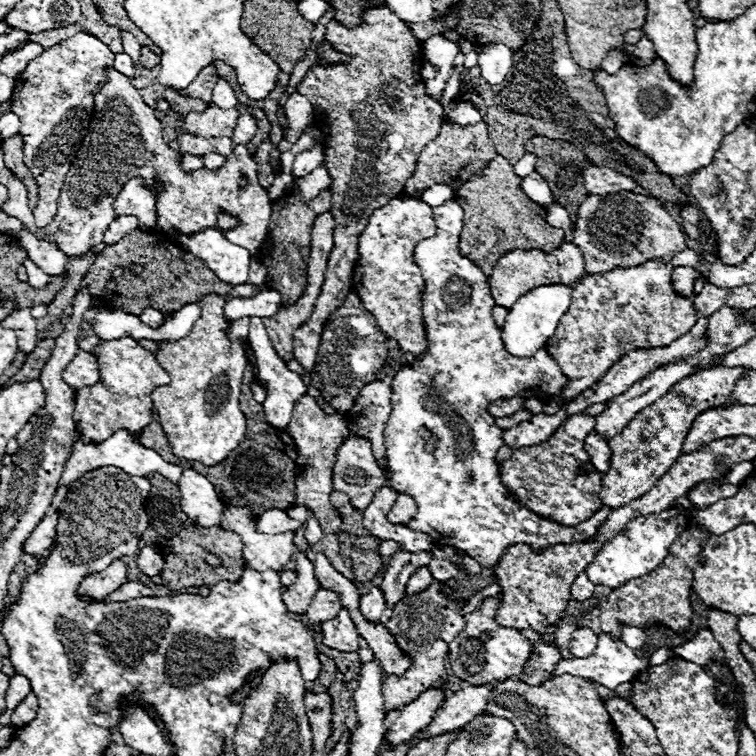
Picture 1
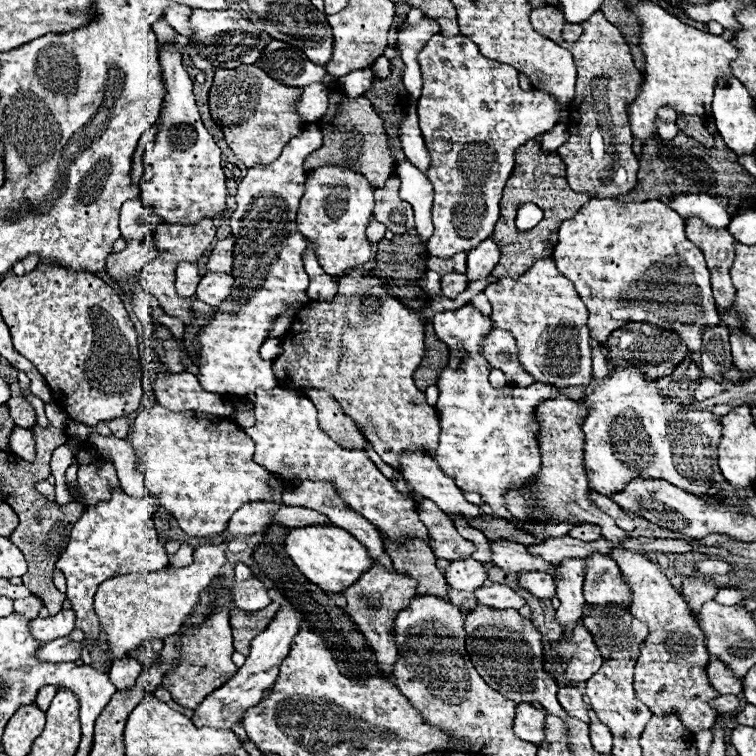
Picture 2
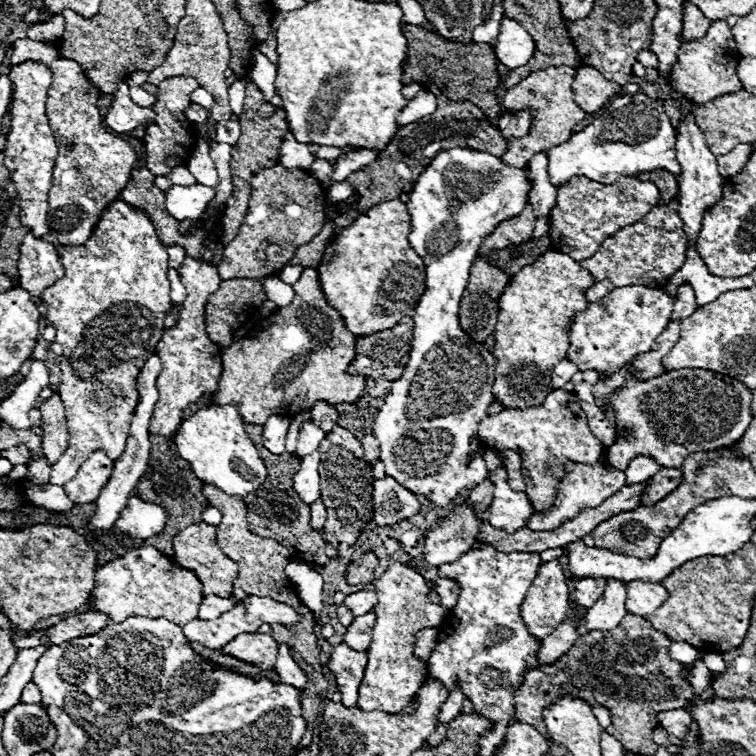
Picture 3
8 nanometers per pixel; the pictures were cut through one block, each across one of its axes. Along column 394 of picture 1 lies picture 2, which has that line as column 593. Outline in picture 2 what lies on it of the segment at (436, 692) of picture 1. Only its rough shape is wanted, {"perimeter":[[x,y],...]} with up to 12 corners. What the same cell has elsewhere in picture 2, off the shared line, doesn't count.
{"perimeter":[[594,714],[590,740],[596,752],[610,754],[612,734]]}

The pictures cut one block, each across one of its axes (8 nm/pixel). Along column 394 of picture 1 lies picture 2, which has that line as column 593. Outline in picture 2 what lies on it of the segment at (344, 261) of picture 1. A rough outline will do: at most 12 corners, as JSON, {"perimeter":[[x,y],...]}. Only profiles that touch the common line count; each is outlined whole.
{"perimeter":[[562,10],[536,32],[570,50],[576,96],[558,150],[570,188],[636,186],[628,108],[642,90],[624,36],[596,12],[574,44]]}

